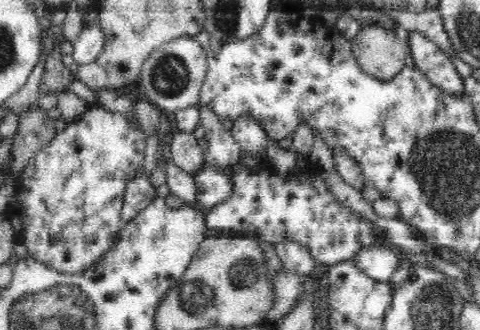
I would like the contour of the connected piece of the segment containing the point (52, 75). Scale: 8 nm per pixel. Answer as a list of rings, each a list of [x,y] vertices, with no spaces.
[[[60,42],[56,43],[50,50],[44,62],[44,73],[40,81],[40,94],[53,93],[59,95],[67,92],[68,86],[74,82],[75,75],[62,63],[60,54]]]

